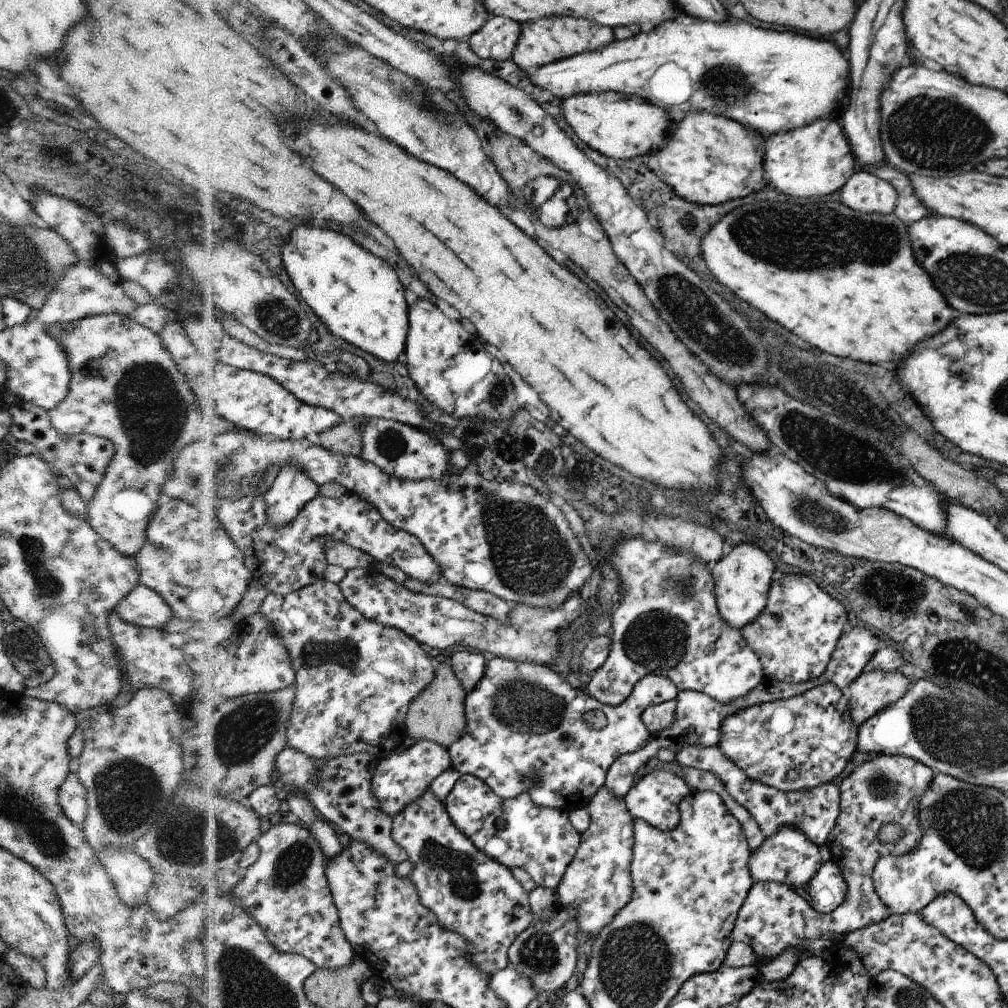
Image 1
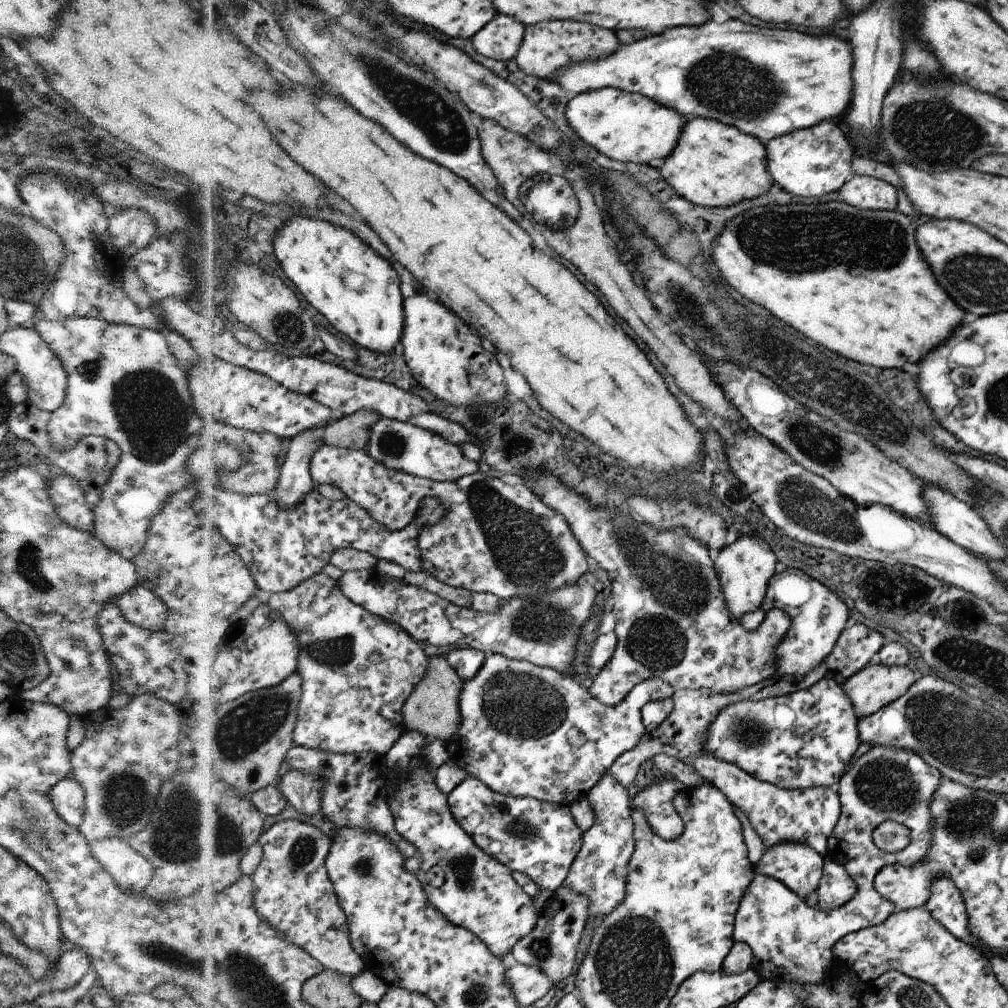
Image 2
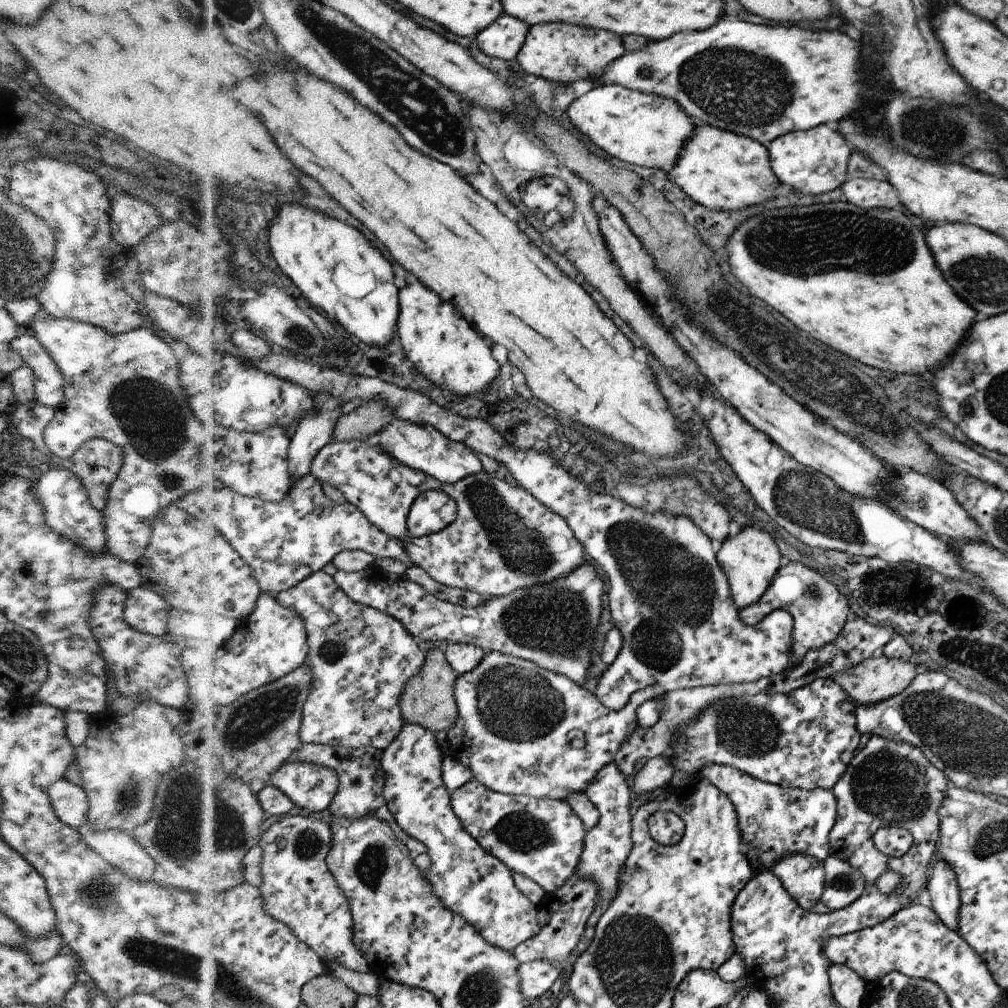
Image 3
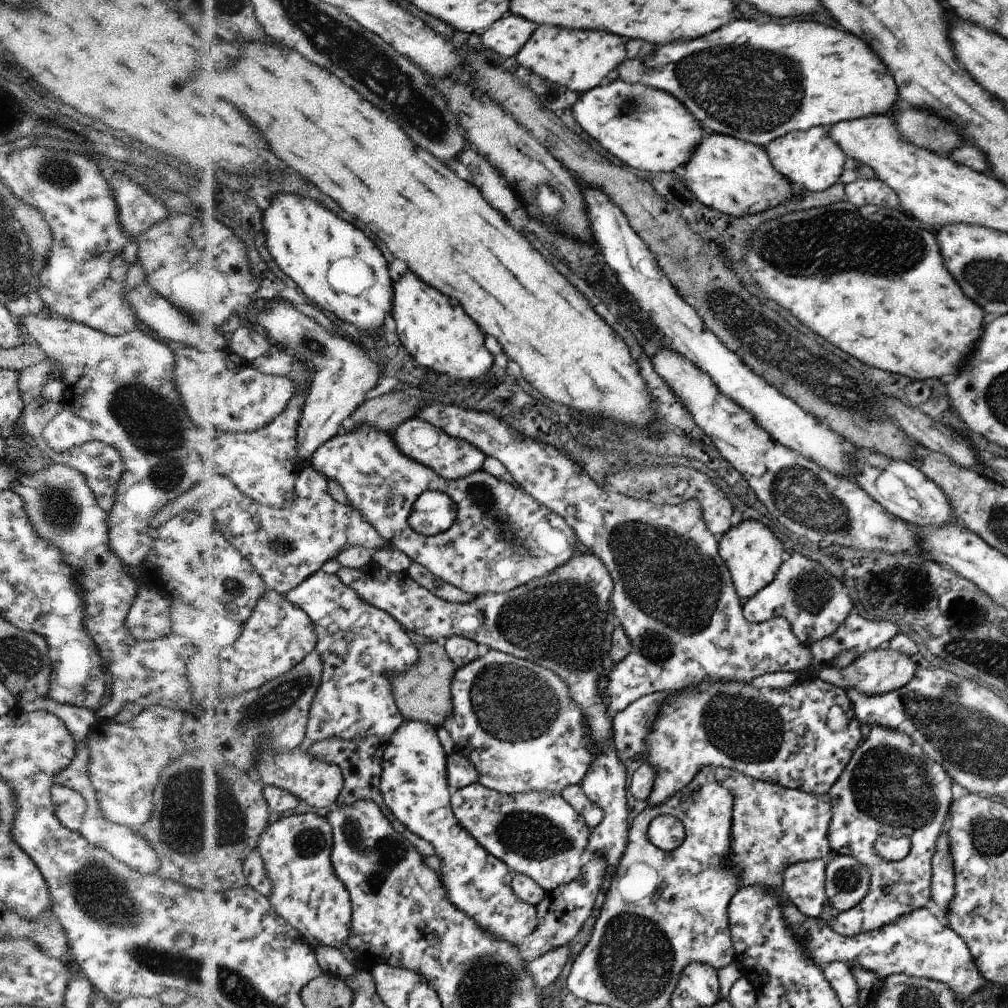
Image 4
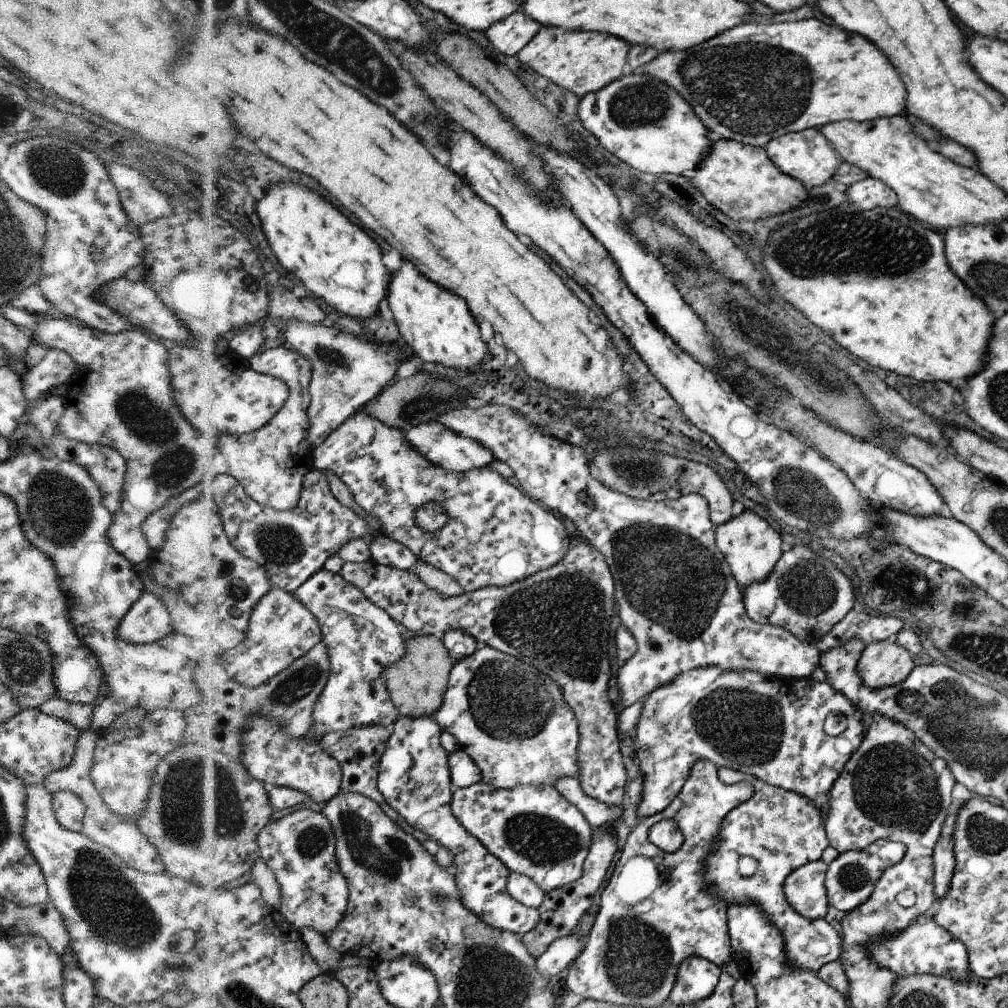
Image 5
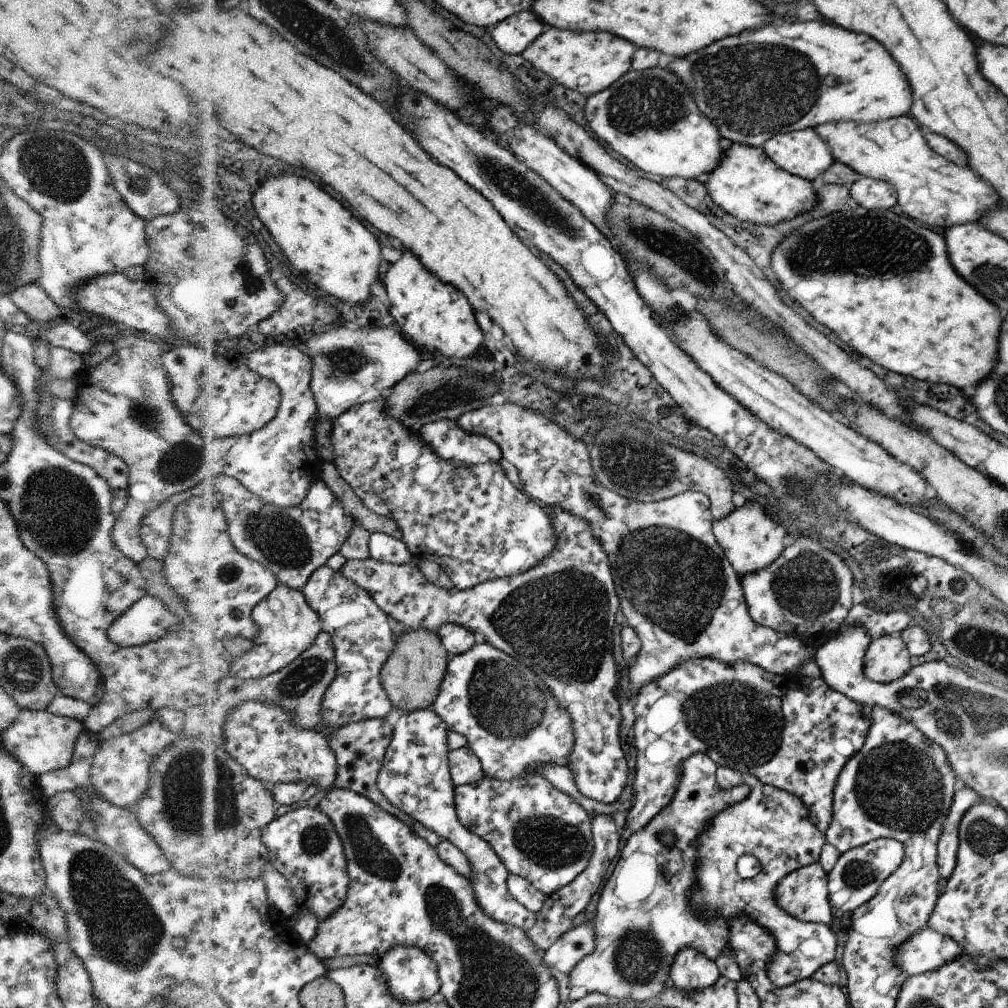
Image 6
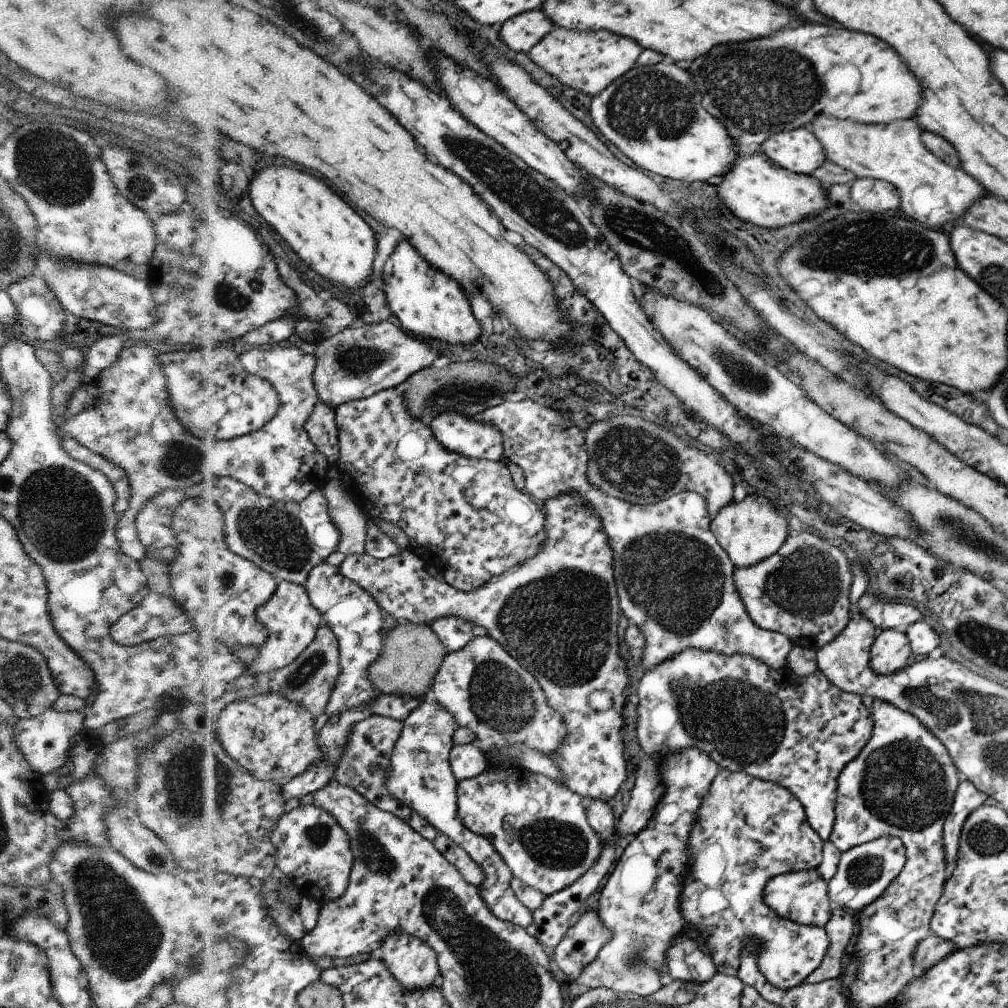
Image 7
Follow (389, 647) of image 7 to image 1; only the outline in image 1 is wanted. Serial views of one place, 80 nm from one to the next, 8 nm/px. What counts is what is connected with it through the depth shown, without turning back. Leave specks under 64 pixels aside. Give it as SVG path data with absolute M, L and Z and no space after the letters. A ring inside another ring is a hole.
M438 659L437 668L435 682L415 700L411 710L408 711L408 732L410 737L420 741L433 740L450 748L454 742L460 740L467 726L465 700L468 692L455 675L448 659Z

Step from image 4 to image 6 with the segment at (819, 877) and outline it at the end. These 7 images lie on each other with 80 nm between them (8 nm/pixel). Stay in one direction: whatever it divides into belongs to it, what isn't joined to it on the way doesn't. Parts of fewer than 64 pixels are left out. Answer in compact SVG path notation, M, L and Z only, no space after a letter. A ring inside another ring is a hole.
M820 863L808 864L782 877L775 888L777 904L785 913L809 923L832 923L826 871Z

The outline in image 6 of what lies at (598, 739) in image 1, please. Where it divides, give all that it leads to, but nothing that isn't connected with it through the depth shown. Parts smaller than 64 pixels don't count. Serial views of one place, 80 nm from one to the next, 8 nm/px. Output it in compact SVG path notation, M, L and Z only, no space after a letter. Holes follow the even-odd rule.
M486 640L476 643L464 654L451 657L447 675L433 707L444 717L452 731L465 736L466 745L481 760L486 777L510 780L526 773L539 773L537 768L548 763L569 766L575 735L567 709L559 707L544 681L532 669Z

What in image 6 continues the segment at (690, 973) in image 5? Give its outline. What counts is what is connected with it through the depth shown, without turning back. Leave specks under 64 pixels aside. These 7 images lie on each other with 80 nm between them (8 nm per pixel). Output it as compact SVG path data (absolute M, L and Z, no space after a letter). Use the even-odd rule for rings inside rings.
M683 948L672 967L674 987L683 991L701 991L720 978L715 961L695 948Z

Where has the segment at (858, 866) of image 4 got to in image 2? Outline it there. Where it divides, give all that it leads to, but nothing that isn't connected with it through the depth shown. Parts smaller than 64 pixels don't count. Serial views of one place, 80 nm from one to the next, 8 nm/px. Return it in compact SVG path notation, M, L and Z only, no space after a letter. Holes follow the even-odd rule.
M826 858L824 863L824 876L816 891L814 904L820 910L835 910L855 898L859 886L849 875L842 862Z

